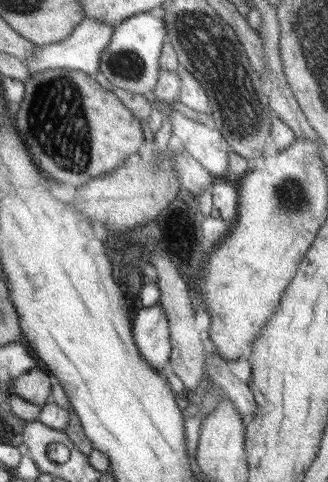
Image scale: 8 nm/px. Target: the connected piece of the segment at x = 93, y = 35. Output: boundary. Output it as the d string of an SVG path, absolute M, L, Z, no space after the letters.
M85 18L76 25L76 28L72 31L72 35L66 37L63 41L43 46L36 45L33 54L24 63L25 67L27 67L29 75L48 69L65 68L78 70L93 77L98 72L98 63L103 51L105 51L105 48L111 41L113 30L114 27L108 23Z

